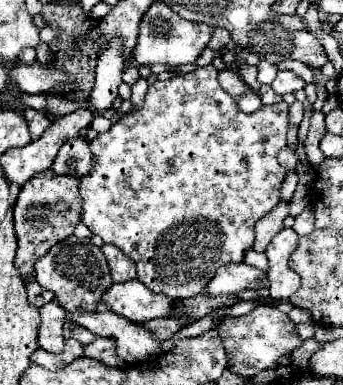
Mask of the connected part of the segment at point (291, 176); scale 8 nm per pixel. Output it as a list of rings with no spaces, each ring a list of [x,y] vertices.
[[[288,171],[284,183],[282,183],[282,189],[280,189],[280,201],[290,201],[292,195],[294,195],[294,189],[298,185],[298,175],[296,171]]]

